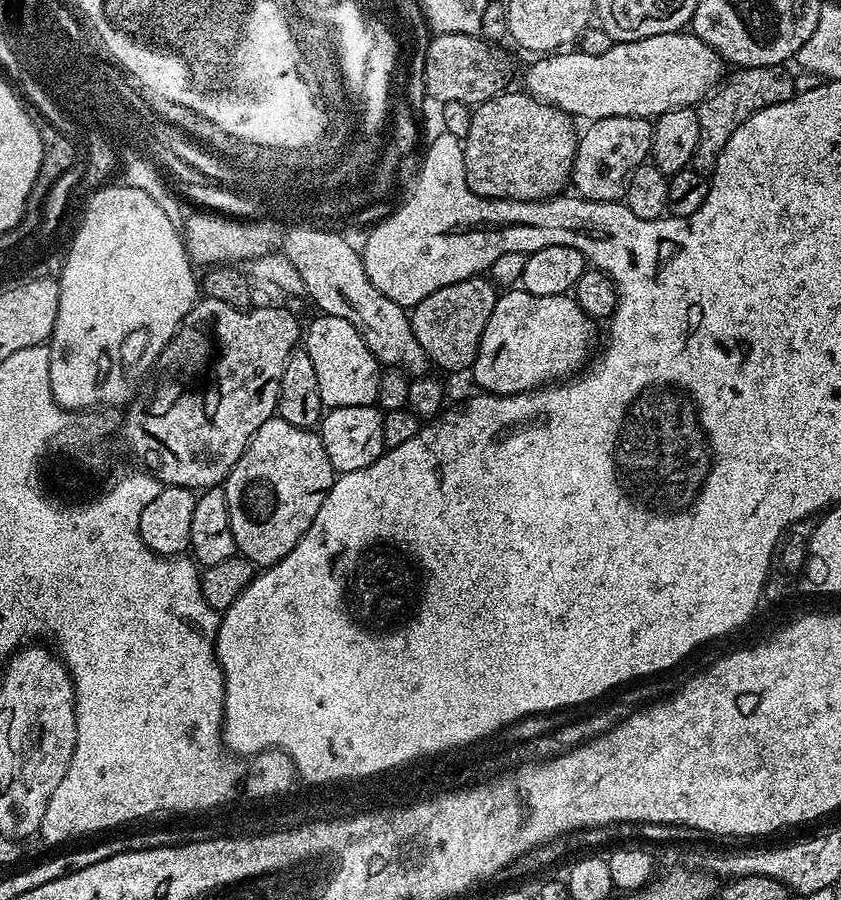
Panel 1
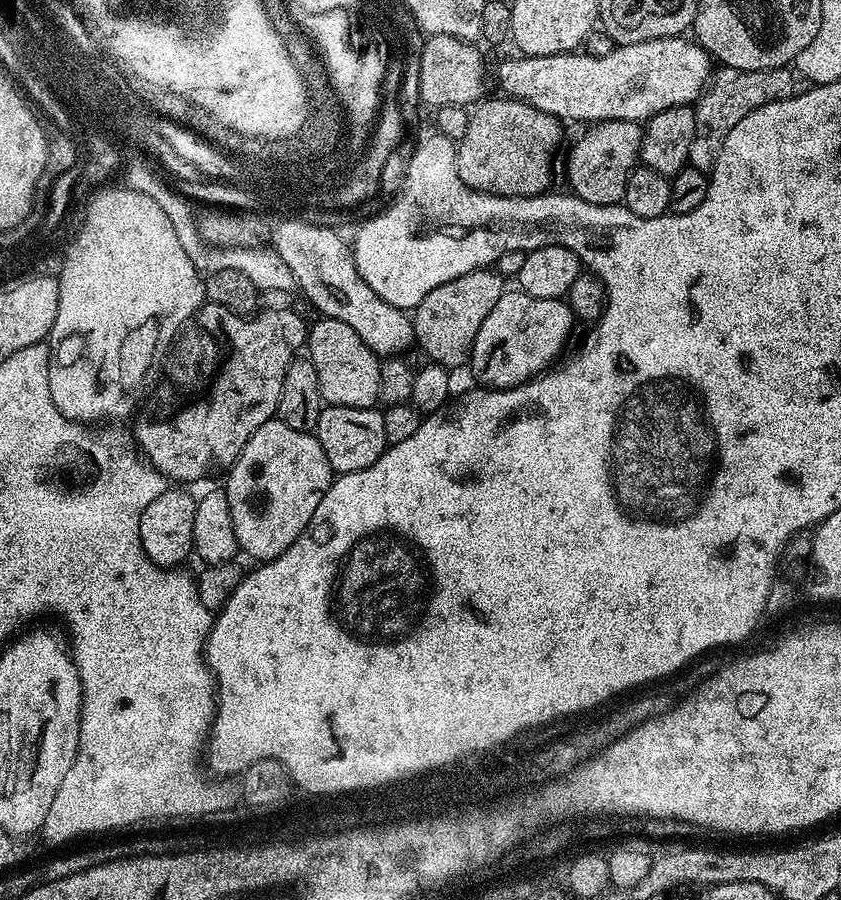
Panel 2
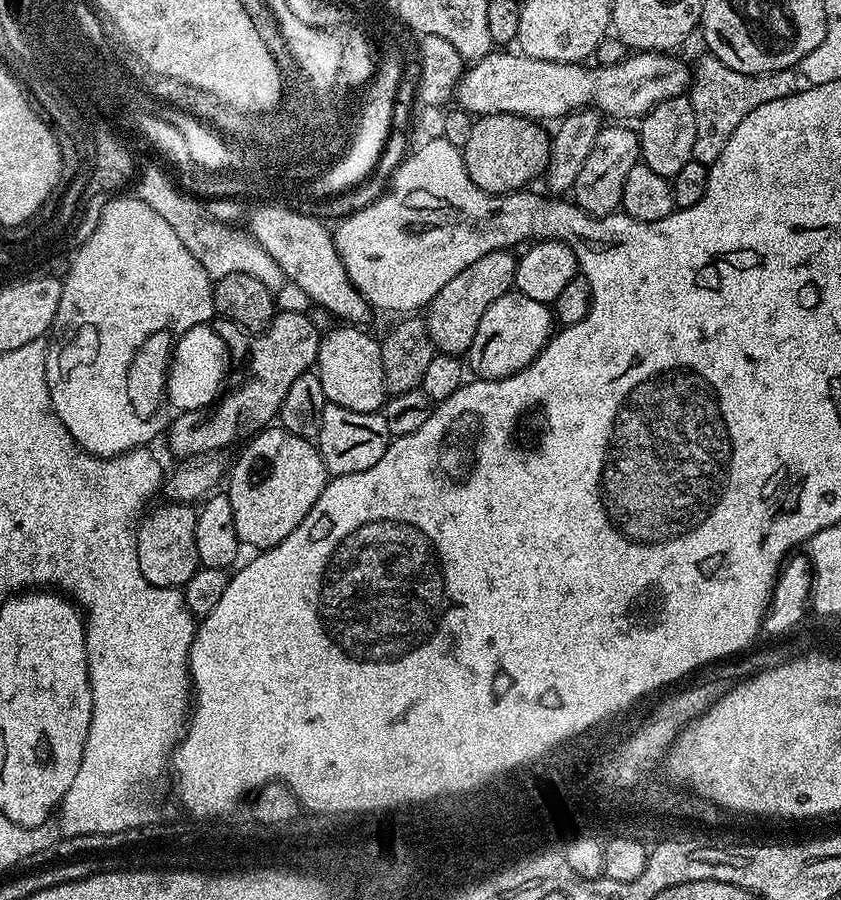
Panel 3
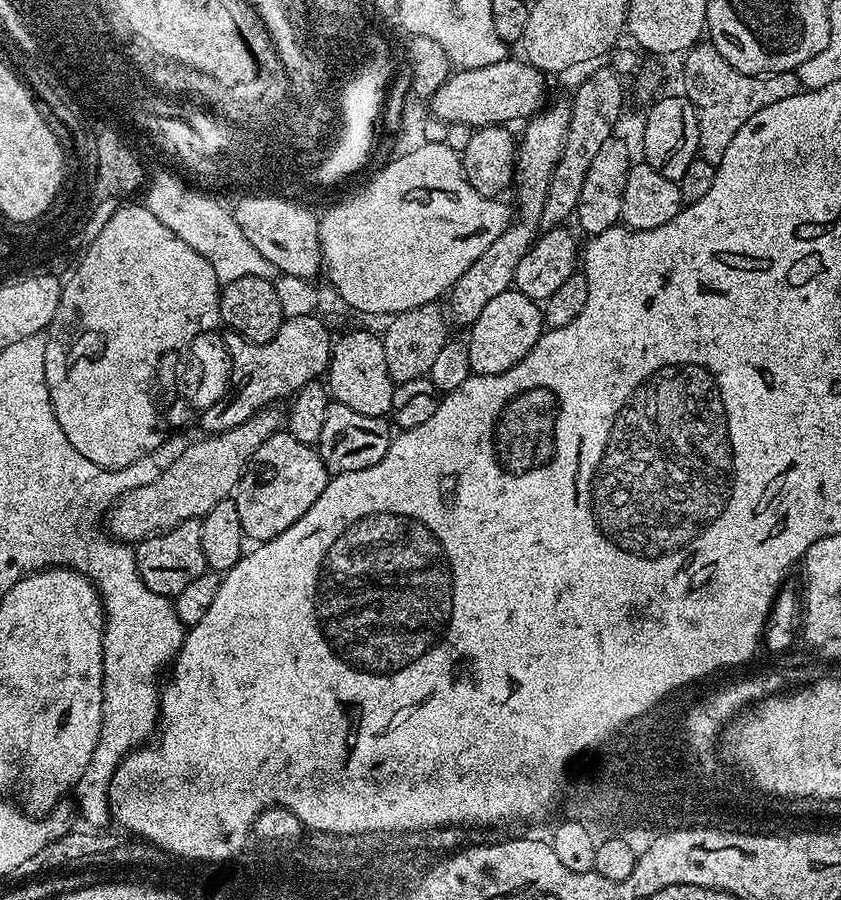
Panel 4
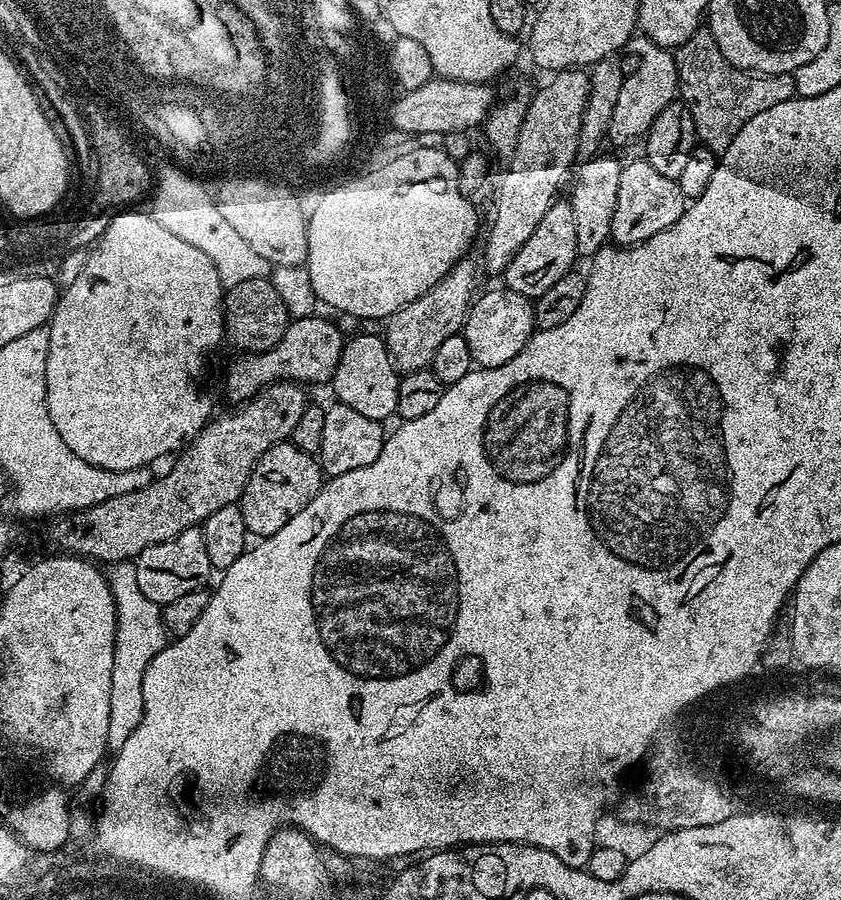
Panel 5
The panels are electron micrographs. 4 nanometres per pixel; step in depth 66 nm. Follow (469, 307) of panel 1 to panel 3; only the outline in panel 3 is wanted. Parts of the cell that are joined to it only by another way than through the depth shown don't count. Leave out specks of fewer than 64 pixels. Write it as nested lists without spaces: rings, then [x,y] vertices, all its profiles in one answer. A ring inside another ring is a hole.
[[[508,250],[491,252],[478,262],[470,262],[462,274],[450,278],[438,294],[426,305],[426,323],[432,339],[433,349],[446,356],[463,357],[474,342],[474,333],[478,330],[478,322],[482,322],[482,314],[486,314],[486,306],[508,292],[513,291],[516,283],[517,257]]]

